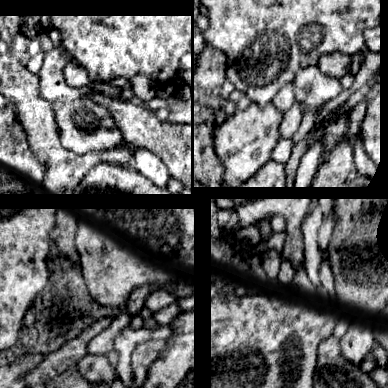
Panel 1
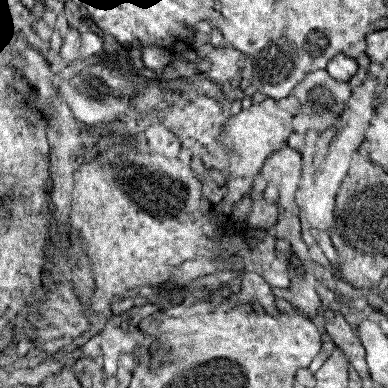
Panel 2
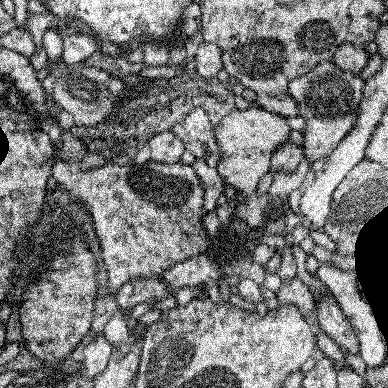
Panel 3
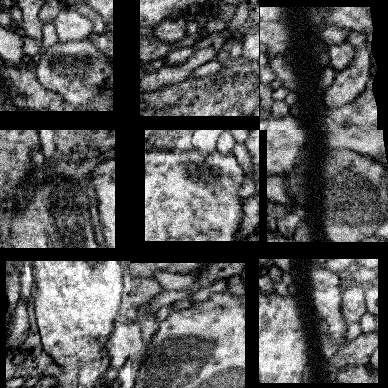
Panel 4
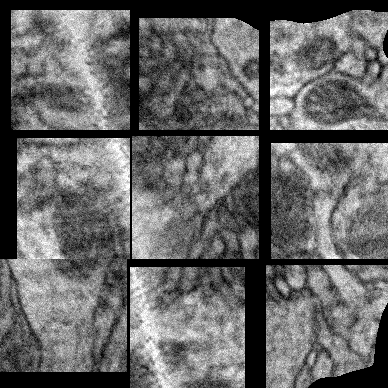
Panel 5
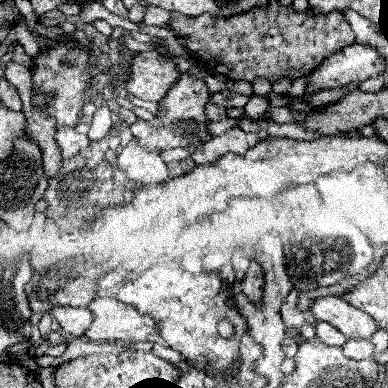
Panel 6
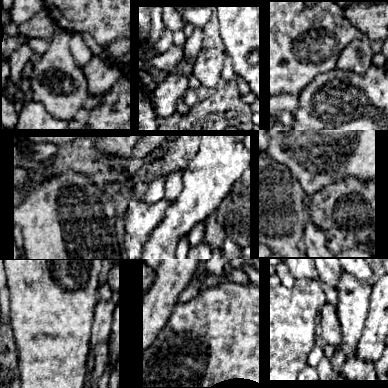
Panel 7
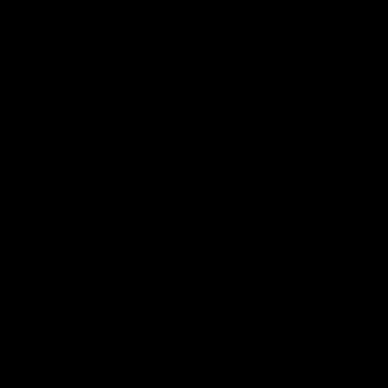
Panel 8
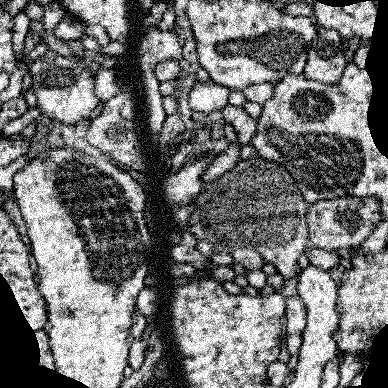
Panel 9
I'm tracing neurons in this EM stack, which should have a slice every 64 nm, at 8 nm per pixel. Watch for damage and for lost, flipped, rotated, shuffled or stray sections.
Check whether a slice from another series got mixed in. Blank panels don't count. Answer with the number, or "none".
6

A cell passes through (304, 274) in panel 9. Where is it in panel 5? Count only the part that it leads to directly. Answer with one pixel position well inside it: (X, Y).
(343, 314)

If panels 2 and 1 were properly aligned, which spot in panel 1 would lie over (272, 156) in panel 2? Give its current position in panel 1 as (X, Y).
(256, 171)

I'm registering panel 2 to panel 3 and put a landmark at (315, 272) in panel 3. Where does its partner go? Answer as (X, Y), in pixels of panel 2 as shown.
(325, 283)

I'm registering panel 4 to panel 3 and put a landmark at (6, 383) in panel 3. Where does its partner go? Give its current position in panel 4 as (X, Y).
(26, 382)

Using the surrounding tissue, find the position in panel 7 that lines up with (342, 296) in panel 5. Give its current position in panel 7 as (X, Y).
(353, 283)

